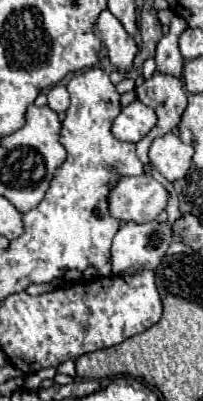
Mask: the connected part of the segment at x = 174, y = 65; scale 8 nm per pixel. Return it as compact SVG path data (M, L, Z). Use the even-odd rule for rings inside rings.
M175 16L171 20L171 30L167 36L163 36L157 44L155 64L157 72L181 78L183 76L183 56L179 52L179 36L187 28L187 22L181 16Z

